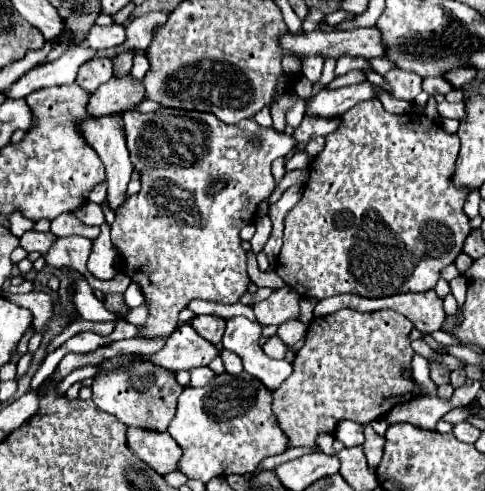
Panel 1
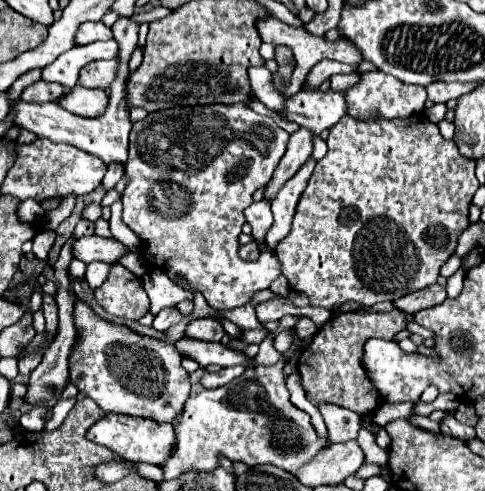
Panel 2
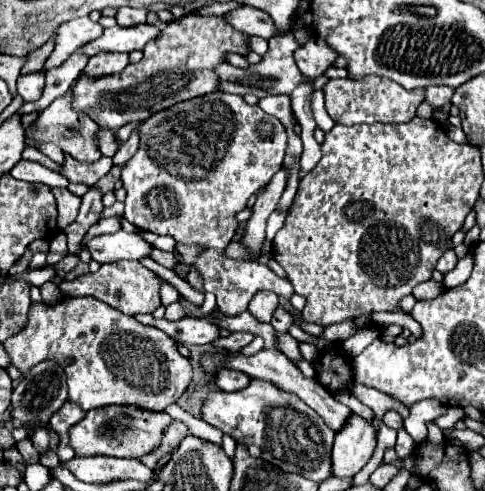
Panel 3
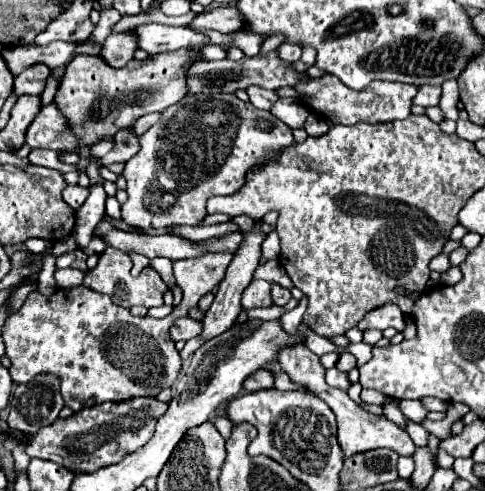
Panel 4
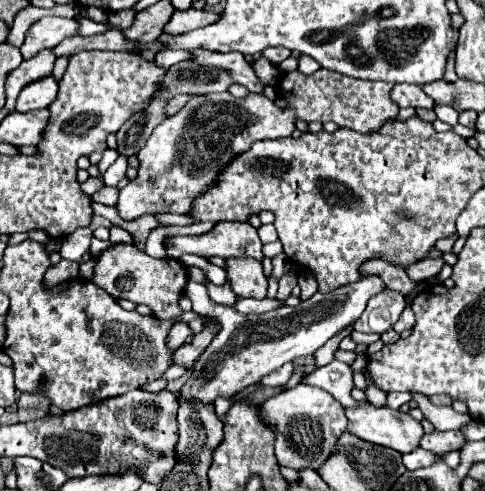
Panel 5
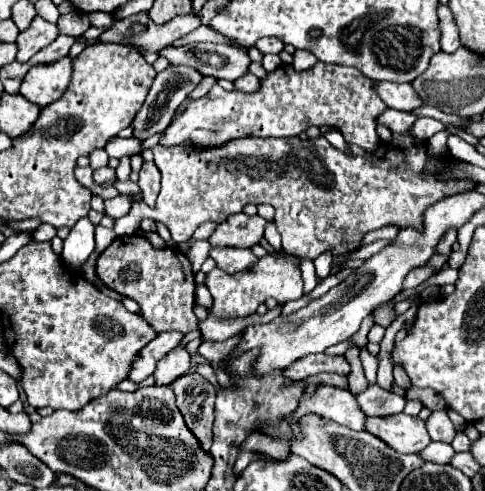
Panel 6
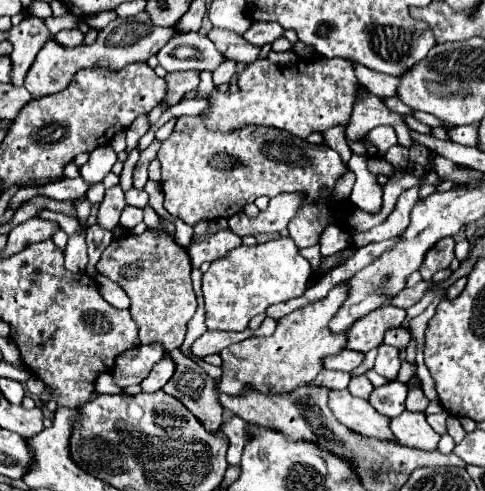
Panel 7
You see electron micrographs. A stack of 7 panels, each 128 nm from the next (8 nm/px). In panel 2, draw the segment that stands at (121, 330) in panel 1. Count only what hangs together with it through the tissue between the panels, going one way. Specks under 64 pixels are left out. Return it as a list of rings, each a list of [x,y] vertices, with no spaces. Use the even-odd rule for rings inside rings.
[[[170,306],[170,308],[164,308],[162,312],[156,314],[152,326],[154,326],[156,330],[168,330],[170,326],[178,324],[182,318],[184,318],[184,314],[182,314],[176,306]]]

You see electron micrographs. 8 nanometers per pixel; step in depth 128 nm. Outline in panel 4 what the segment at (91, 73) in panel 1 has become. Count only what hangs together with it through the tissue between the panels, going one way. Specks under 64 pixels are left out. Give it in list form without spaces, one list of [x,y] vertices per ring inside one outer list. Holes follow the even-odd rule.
[[[126,30],[120,34],[110,34],[100,54],[104,54],[104,60],[108,60],[108,64],[114,64],[114,68],[122,68],[124,64],[128,64],[128,60],[132,60],[136,50],[138,50],[138,36],[136,32]]]

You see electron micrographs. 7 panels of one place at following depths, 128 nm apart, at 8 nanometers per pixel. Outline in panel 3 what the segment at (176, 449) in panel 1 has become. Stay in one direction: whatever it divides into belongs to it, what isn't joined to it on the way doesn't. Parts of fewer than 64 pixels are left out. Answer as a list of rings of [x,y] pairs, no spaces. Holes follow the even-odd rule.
[[[104,406],[90,410],[84,420],[74,424],[68,430],[70,448],[76,452],[78,458],[82,456],[116,456],[116,458],[138,458],[160,442],[160,430],[172,418],[166,412],[144,410],[138,406]]]

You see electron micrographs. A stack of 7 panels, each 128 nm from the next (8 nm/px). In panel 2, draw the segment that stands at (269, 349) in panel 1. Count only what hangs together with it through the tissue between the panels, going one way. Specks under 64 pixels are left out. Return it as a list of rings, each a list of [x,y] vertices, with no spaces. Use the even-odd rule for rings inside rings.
[[[290,328],[282,330],[282,332],[274,338],[274,348],[276,348],[278,352],[288,352],[288,350],[292,348],[292,344],[294,344],[294,334],[292,334]]]

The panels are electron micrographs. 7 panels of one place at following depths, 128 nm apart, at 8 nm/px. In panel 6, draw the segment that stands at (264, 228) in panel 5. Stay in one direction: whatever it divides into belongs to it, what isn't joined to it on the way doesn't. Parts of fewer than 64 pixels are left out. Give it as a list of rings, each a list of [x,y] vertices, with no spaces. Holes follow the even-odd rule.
[[[269,223],[268,226],[266,226],[264,238],[275,250],[280,250],[282,248],[281,235],[277,231],[277,228],[274,223]]]

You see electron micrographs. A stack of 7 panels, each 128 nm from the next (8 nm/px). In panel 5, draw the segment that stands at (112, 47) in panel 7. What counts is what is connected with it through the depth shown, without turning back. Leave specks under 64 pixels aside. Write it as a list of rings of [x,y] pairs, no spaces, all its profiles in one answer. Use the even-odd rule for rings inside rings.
[[[176,10],[170,18],[170,22],[164,26],[164,34],[184,34],[184,32],[192,32],[196,28],[202,28],[206,24],[216,22],[216,12],[206,12],[206,10]],[[50,74],[46,78],[40,78],[40,80],[28,84],[28,88],[22,88],[16,108],[18,108],[18,112],[48,108],[56,100],[56,96],[58,96],[58,82]]]

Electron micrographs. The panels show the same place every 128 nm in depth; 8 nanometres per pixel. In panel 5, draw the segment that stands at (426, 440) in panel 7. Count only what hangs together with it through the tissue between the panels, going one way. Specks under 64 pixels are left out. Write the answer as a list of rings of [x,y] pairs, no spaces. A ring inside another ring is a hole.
[[[348,408],[346,416],[350,420],[348,430],[362,440],[380,444],[402,454],[408,454],[420,446],[424,436],[422,424],[412,416],[392,410],[392,408]]]

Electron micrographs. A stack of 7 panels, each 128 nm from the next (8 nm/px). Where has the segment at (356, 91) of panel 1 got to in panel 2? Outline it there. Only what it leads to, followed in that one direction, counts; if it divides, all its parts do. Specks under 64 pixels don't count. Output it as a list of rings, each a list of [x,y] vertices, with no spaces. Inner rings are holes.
[[[332,90],[298,92],[290,98],[284,98],[284,108],[276,110],[276,114],[286,122],[298,122],[301,127],[306,127],[312,132],[315,146],[313,158],[318,161],[328,151],[326,141],[320,137],[320,134],[346,114],[346,104],[342,92],[340,94]]]

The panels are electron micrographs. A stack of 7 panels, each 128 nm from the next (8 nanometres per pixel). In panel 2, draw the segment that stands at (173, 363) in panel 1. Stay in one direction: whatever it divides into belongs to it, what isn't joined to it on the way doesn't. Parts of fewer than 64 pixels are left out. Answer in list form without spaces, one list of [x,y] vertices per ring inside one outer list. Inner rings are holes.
[[[182,338],[180,342],[176,342],[176,348],[178,352],[194,358],[202,368],[206,368],[208,364],[218,364],[222,368],[254,366],[254,358],[246,356],[244,352],[232,350],[220,342],[202,342],[192,338]]]

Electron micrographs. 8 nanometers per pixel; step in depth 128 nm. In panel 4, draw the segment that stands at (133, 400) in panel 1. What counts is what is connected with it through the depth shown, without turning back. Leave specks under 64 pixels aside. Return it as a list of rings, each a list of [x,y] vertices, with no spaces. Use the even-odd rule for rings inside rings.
[[[214,252],[212,256],[174,262],[174,278],[182,286],[184,298],[164,320],[150,316],[136,318],[130,310],[116,306],[110,296],[86,286],[58,290],[58,296],[50,298],[32,292],[2,328],[6,356],[12,362],[12,380],[24,384],[40,372],[56,374],[60,378],[60,394],[74,412],[108,400],[120,402],[134,396],[156,396],[162,388],[174,384],[182,368],[178,350],[168,334],[170,326],[178,318],[186,318],[198,300],[224,278],[230,260],[230,252]]]

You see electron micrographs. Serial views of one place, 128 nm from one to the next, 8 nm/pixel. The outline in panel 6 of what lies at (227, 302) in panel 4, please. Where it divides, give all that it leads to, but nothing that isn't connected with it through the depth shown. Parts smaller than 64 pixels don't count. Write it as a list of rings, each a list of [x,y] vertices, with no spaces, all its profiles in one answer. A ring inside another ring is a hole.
[[[174,348],[162,360],[158,360],[154,370],[154,380],[158,386],[168,386],[178,376],[190,370],[190,354],[184,348]]]

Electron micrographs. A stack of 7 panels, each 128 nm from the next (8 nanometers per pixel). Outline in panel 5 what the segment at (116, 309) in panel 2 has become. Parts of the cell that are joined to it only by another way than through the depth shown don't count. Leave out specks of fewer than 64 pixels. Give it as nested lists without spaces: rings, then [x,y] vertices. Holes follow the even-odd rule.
[[[112,244],[98,258],[94,284],[104,288],[114,298],[126,298],[134,304],[150,306],[158,320],[172,320],[182,314],[178,302],[188,284],[188,268],[174,258],[152,258],[134,244]]]

